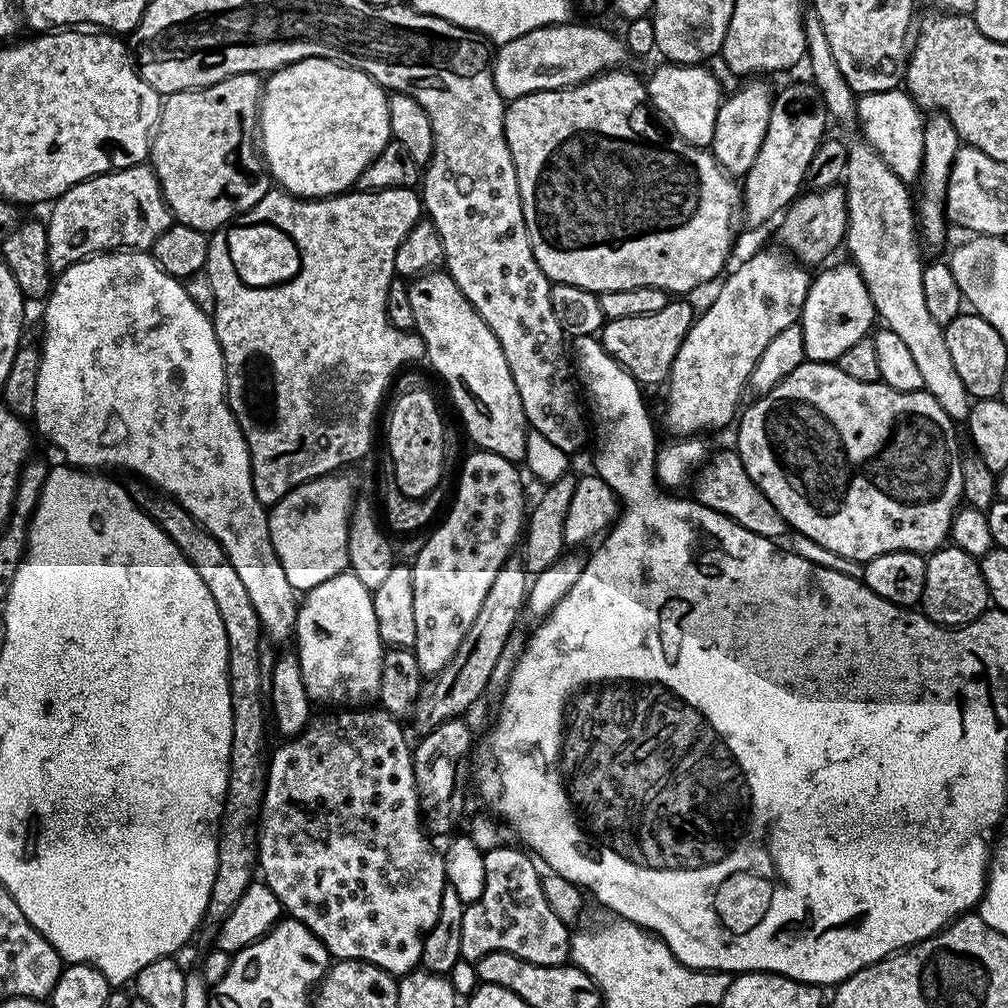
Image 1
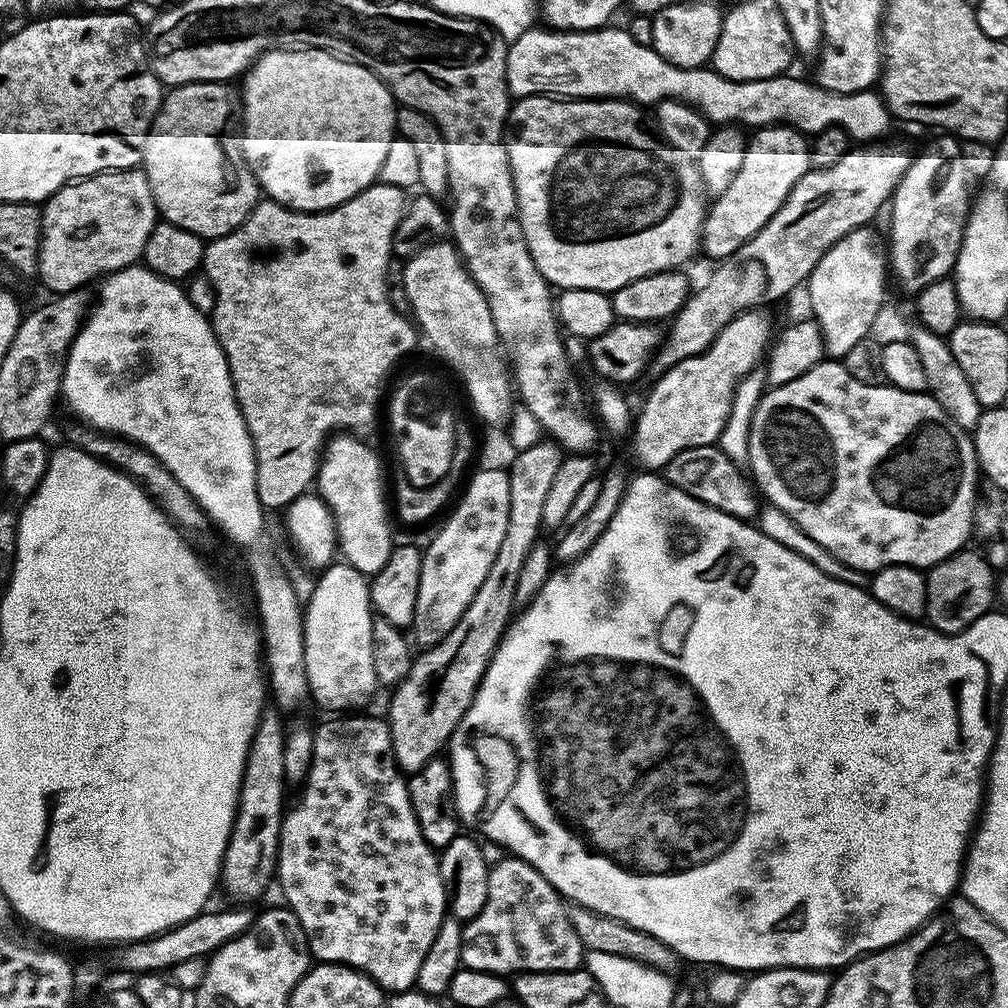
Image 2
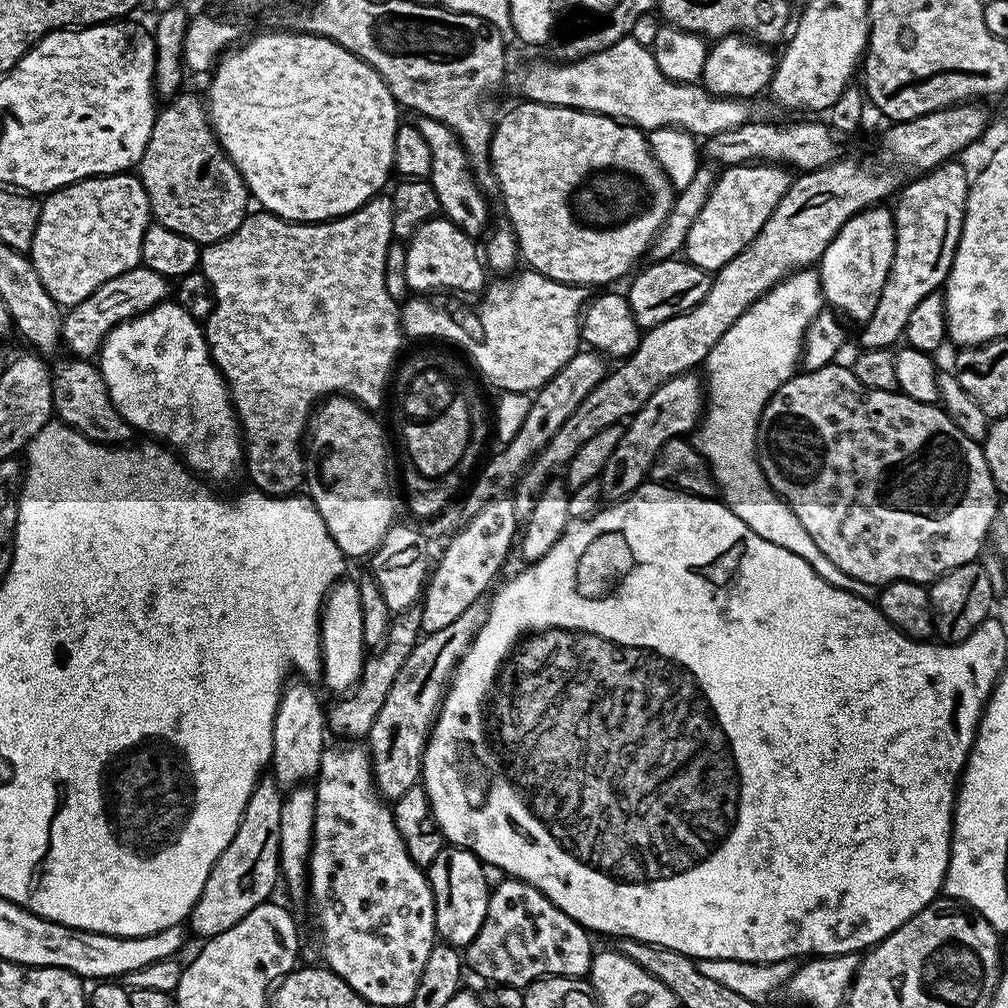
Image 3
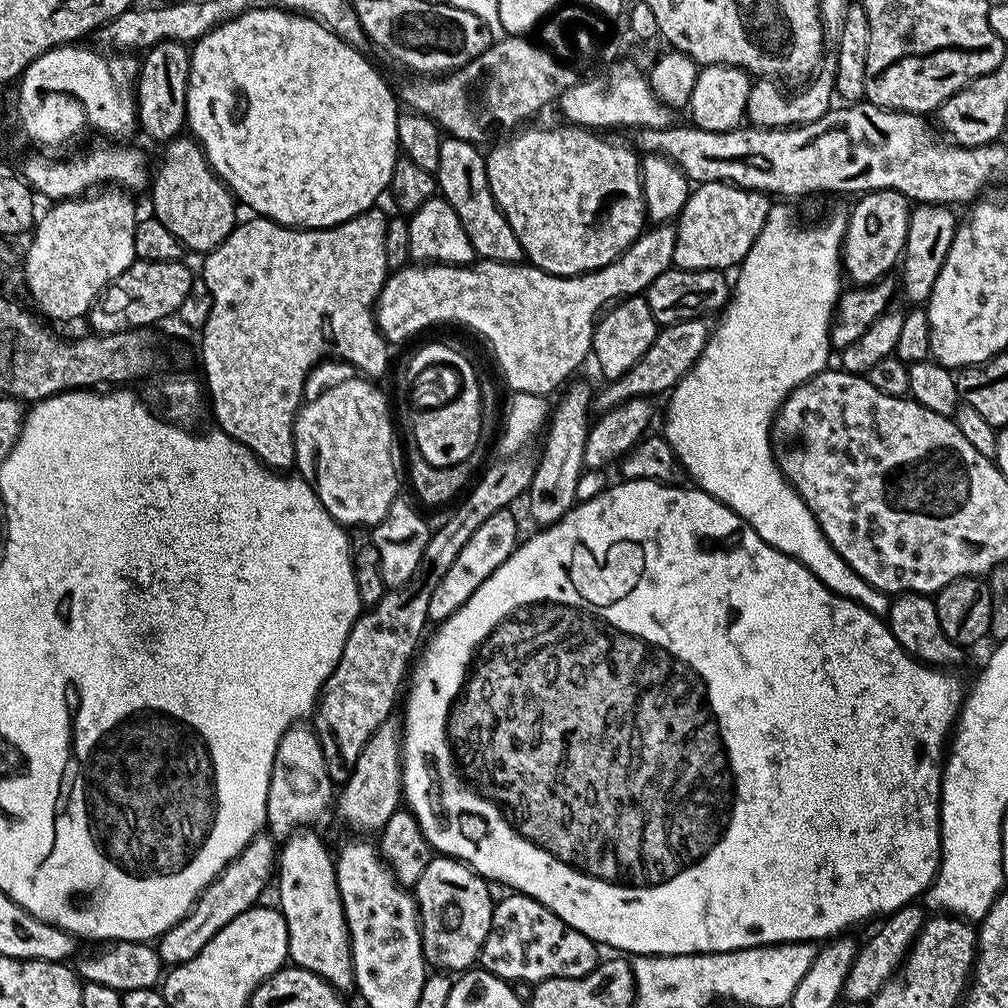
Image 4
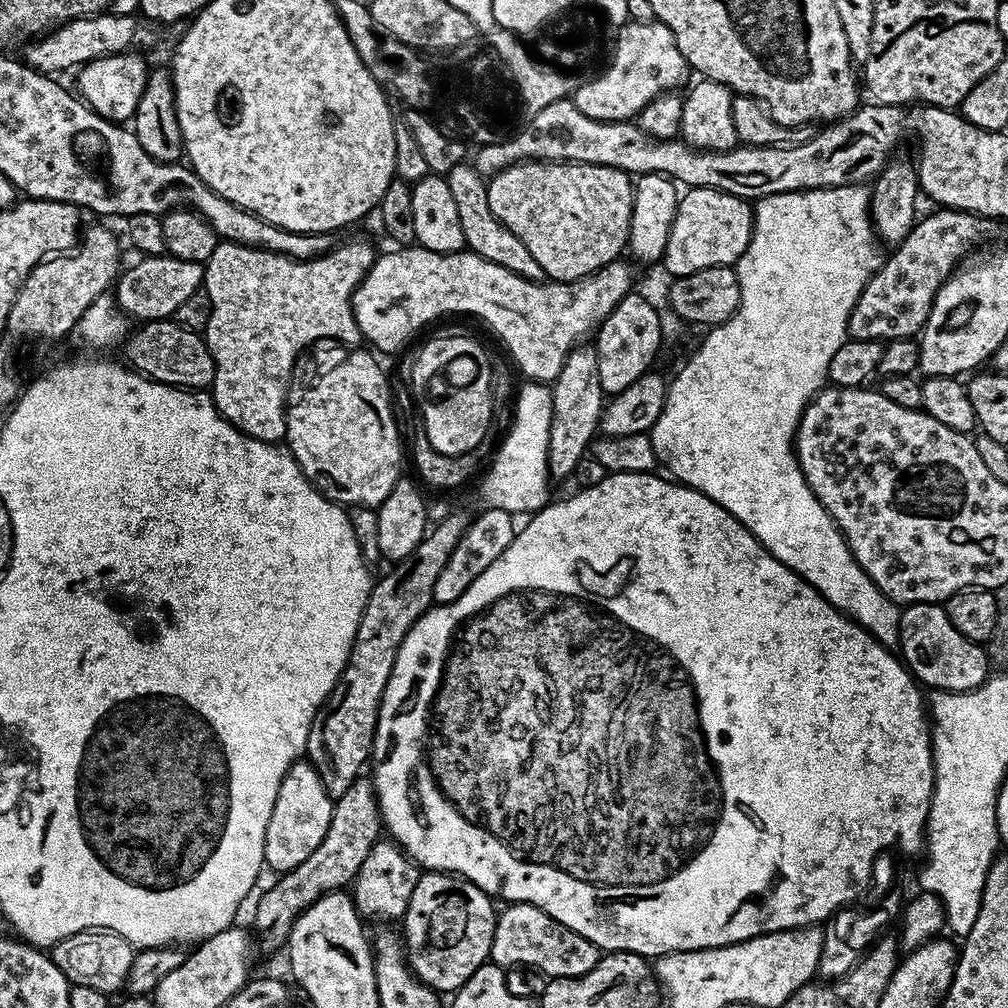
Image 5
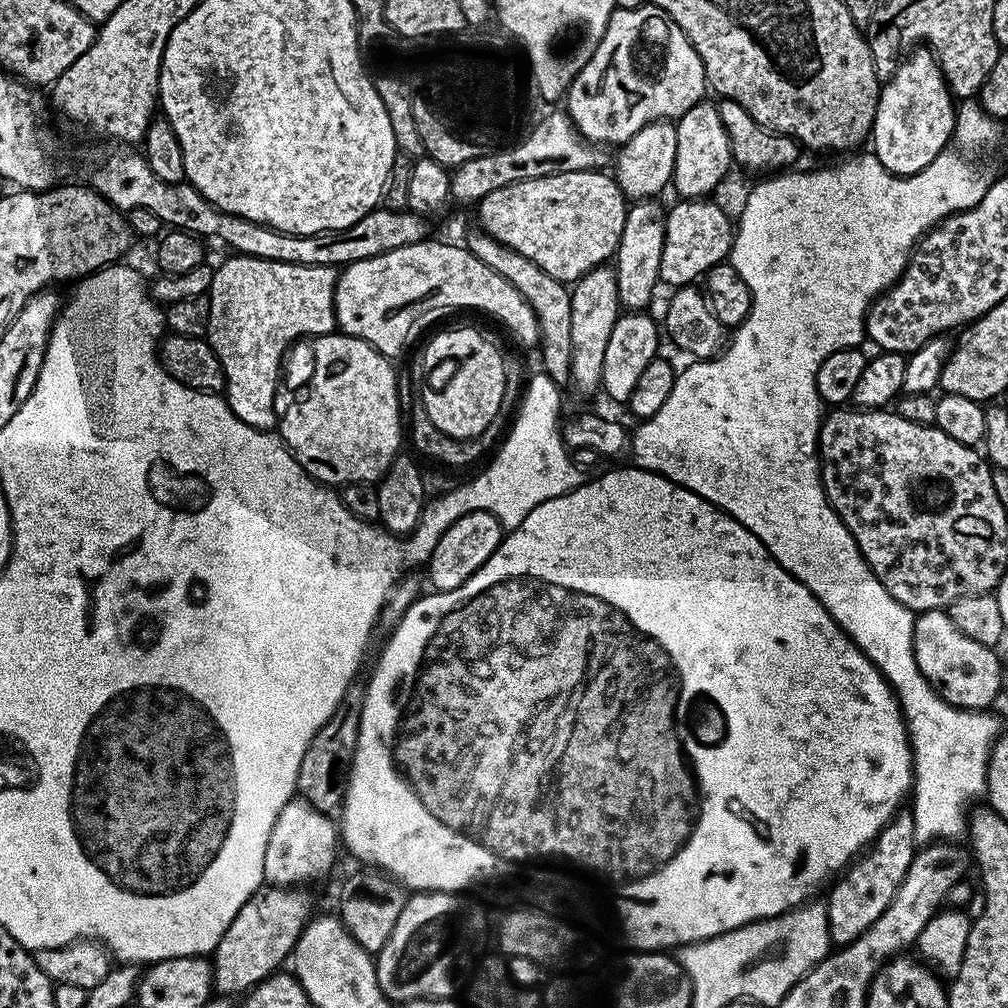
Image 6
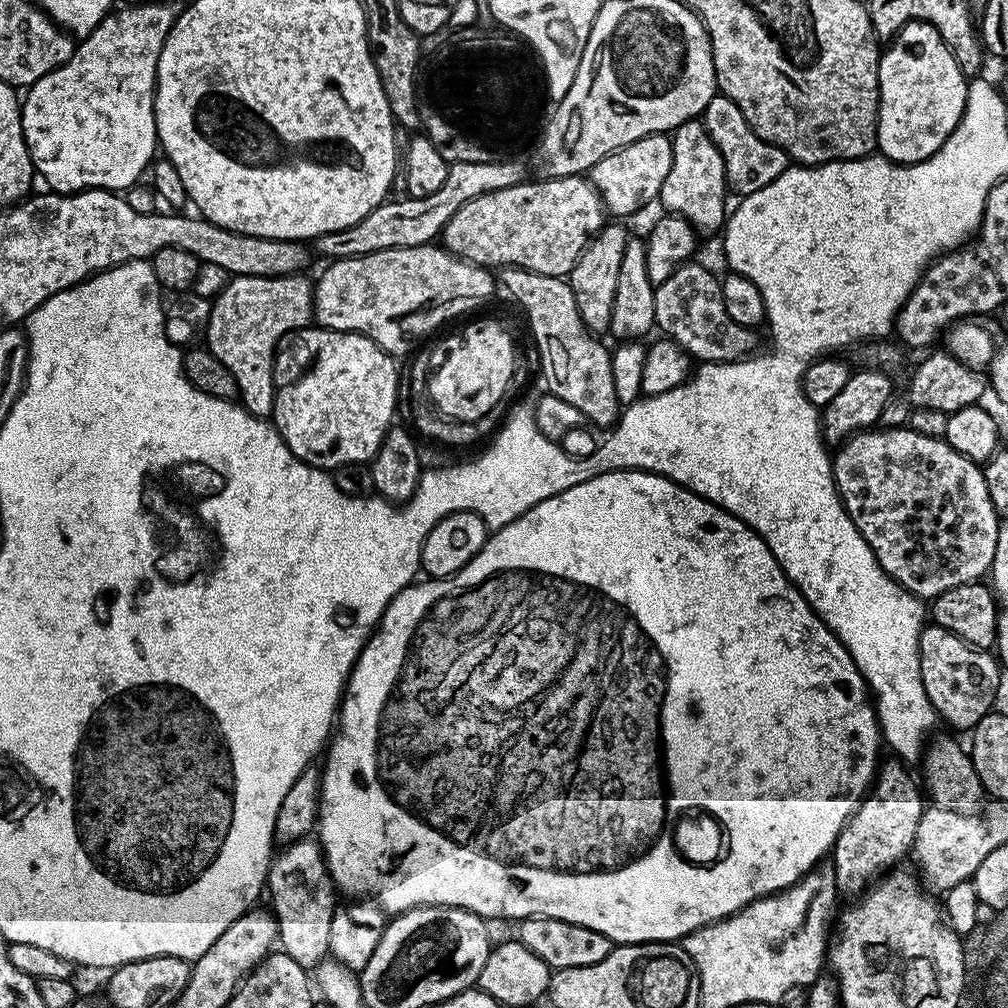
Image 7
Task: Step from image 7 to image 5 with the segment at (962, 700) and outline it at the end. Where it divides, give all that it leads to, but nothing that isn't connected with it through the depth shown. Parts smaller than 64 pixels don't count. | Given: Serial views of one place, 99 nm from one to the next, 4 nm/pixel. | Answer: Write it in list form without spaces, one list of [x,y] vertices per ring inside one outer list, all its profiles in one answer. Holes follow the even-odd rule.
[[[943,603],[909,604],[901,611],[898,652],[908,671],[928,690],[969,692],[982,686],[990,675],[985,645],[959,632]]]

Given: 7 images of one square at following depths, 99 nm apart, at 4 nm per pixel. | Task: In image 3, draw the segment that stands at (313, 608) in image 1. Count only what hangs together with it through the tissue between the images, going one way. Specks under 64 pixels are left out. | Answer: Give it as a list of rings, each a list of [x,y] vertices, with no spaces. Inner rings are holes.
[[[341,579],[333,584],[324,597],[320,614],[320,662],[322,681],[335,694],[347,694],[355,688],[364,669],[366,649],[362,638],[362,606],[358,598],[358,583],[355,579]]]

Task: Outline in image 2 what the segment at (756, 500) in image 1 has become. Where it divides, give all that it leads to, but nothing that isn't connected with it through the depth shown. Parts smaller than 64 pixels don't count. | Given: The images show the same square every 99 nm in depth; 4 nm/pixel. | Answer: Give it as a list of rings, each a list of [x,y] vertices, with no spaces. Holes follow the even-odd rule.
[[[716,444],[694,446],[690,450],[674,454],[674,458],[670,458],[668,465],[662,469],[662,475],[678,490],[690,494],[690,498],[698,498],[698,502],[722,510],[734,518],[748,522],[757,515],[757,489],[746,479],[745,469],[737,461],[730,459]]]

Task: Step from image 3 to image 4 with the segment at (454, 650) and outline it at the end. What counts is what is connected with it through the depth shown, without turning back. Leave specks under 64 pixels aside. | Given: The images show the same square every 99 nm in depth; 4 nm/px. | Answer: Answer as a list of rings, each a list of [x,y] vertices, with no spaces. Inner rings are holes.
[[[390,718],[374,730],[370,742],[358,754],[358,762],[350,774],[348,780],[343,781],[341,790],[338,792],[338,799],[335,801],[334,808],[340,811],[340,816],[353,828],[353,833],[368,834],[364,832],[379,833],[380,829],[390,822],[390,814],[394,814],[402,804],[402,781],[400,779],[400,761],[402,759],[402,724],[399,719]]]

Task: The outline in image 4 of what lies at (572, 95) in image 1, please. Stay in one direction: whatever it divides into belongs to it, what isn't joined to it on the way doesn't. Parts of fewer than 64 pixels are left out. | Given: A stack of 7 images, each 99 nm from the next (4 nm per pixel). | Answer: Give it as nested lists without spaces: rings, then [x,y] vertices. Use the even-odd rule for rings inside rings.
[[[564,126],[564,129],[527,128],[525,127],[507,138],[501,139],[491,149],[493,152],[489,151],[486,156],[488,162],[486,174],[490,178],[492,197],[502,210],[506,222],[510,222],[510,230],[514,230],[514,234],[524,251],[527,263],[531,264],[533,268],[540,268],[543,272],[549,272],[555,276],[581,276],[584,272],[593,272],[602,266],[606,266],[611,260],[617,260],[646,228],[644,195],[642,194],[642,182],[640,181],[640,160],[637,153],[631,147],[628,149],[624,144],[615,144],[614,141],[607,140],[604,137],[607,135],[601,134],[599,131],[579,126]]]

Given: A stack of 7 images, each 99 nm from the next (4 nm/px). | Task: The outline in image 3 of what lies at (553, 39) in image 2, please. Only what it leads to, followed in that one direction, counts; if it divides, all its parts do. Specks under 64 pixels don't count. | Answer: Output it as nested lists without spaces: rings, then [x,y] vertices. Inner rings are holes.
[[[630,38],[614,42],[601,53],[590,54],[581,60],[568,60],[563,63],[548,64],[545,68],[540,64],[530,65],[520,76],[520,92],[524,95],[521,97],[533,104],[549,104],[563,108],[577,108],[583,112],[597,112],[599,116],[608,116],[611,120],[632,124],[641,130],[681,128],[682,131],[689,132],[697,138],[707,138],[729,132],[753,119],[751,103],[748,100],[738,100],[734,96],[714,96],[707,92],[703,83],[700,82],[683,84],[666,78],[666,74],[658,70],[658,62],[654,62],[652,49]]]

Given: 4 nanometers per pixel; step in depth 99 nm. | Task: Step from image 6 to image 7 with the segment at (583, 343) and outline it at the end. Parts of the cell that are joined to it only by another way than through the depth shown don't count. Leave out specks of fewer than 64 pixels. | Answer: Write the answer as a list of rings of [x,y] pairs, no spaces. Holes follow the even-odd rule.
[[[610,222],[601,228],[598,235],[592,237],[591,243],[585,245],[584,252],[571,269],[568,281],[574,290],[575,302],[582,314],[583,322],[594,334],[602,334],[611,327],[614,294],[617,292],[618,275],[622,257],[630,239],[630,233],[620,222]]]

